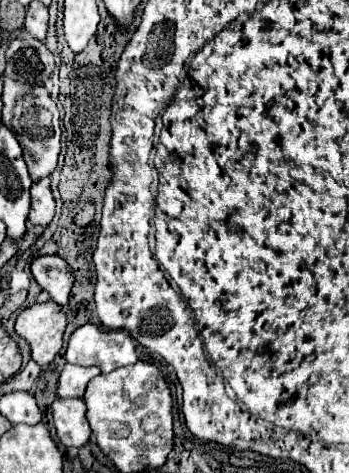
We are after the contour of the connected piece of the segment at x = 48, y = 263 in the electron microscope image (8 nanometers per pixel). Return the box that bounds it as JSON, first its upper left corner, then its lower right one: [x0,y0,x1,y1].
[32,255,74,307]

